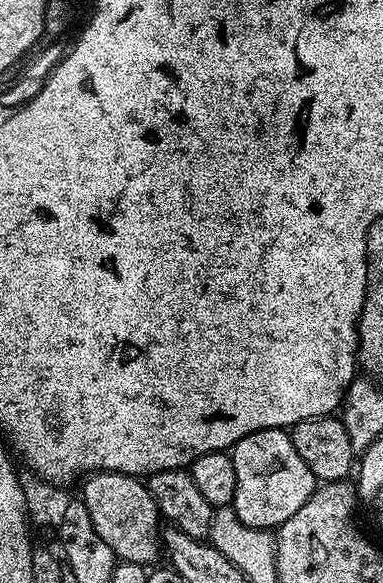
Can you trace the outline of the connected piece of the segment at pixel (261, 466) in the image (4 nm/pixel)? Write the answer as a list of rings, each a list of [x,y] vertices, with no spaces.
[[[286,429],[253,432],[240,440],[230,455],[237,472],[233,509],[241,524],[249,528],[274,531],[285,524],[289,516],[294,516],[317,489],[315,475],[293,446]]]

